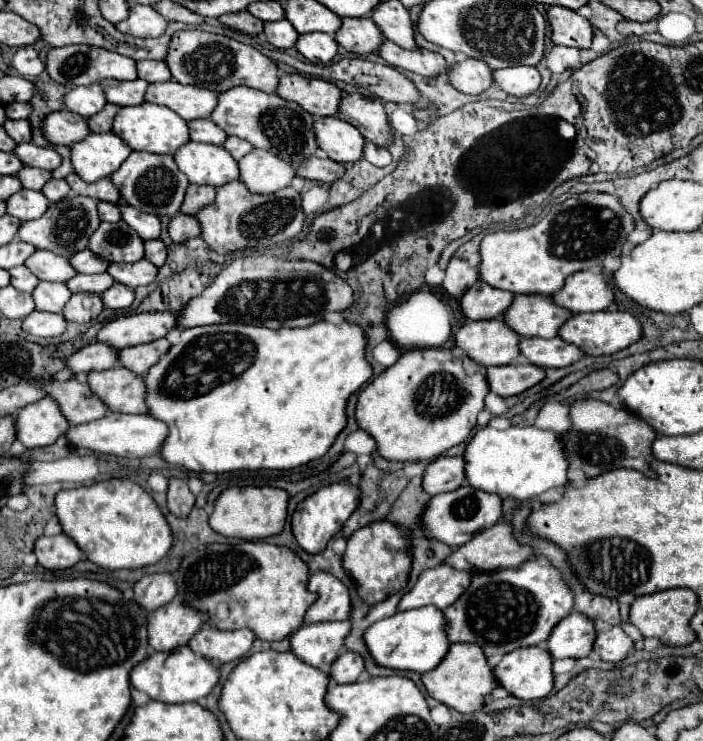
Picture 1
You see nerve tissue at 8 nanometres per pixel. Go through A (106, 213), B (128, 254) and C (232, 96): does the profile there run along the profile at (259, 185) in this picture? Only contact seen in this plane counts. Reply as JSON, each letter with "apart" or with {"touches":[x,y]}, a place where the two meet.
{"A":"apart","B":"apart","C":{"touches":[276,156]}}

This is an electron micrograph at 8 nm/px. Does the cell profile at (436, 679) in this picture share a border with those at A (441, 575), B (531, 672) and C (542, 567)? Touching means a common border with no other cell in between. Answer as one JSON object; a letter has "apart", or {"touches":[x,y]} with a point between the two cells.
{"A":"apart","B":{"touches":[496,678]},"C":{"touches":[472,642]}}

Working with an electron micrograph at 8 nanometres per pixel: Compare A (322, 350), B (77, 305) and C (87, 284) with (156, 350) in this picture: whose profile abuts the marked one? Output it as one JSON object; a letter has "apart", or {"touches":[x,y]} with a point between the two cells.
{"A":{"touches":[158,360]},"B":"apart","C":"apart"}

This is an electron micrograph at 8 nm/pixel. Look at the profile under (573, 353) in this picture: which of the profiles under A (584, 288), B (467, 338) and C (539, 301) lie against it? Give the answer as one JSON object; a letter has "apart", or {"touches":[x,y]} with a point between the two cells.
{"A":"apart","B":{"touches":[519,348]},"C":{"touches":[540,336]}}

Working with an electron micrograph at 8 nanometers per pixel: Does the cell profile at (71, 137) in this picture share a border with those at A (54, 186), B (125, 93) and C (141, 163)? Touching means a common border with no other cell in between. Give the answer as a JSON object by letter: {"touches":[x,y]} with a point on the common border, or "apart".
{"A":"apart","B":"apart","C":"apart"}

